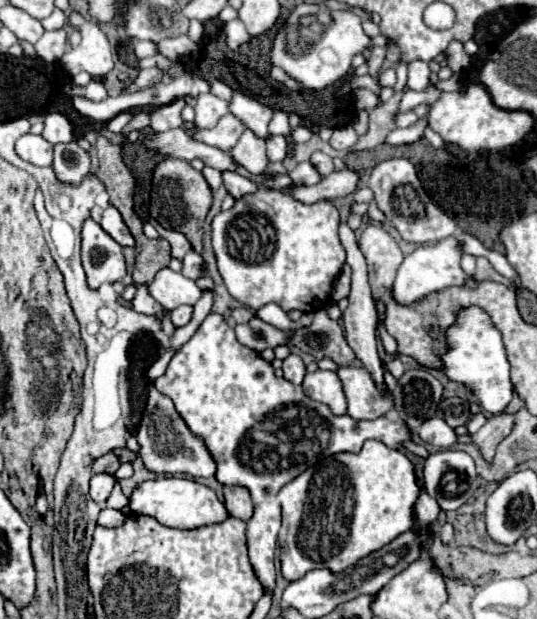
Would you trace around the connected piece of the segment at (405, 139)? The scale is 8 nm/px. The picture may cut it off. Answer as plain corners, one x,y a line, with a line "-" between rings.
418,119
414,125
406,129
394,129
394,139
386,139
390,145
410,145
420,139
424,139
424,129
426,129
426,119

